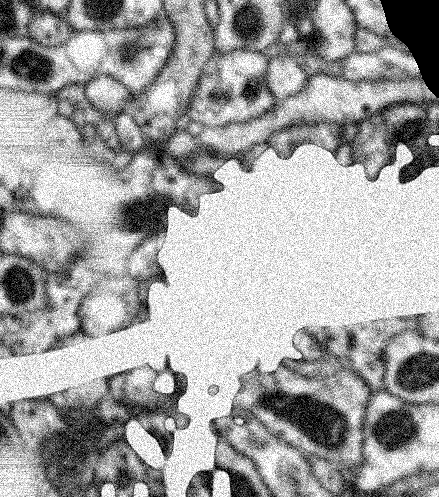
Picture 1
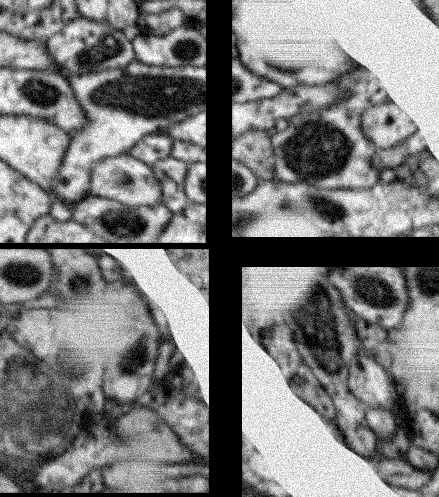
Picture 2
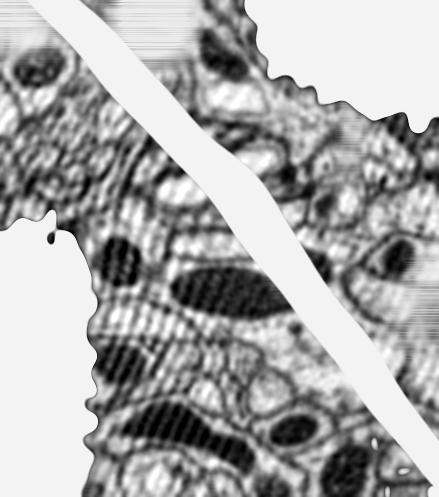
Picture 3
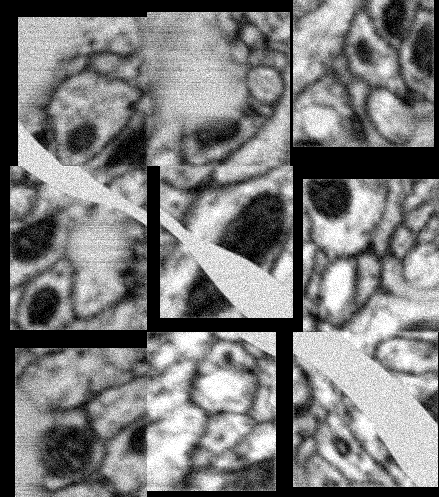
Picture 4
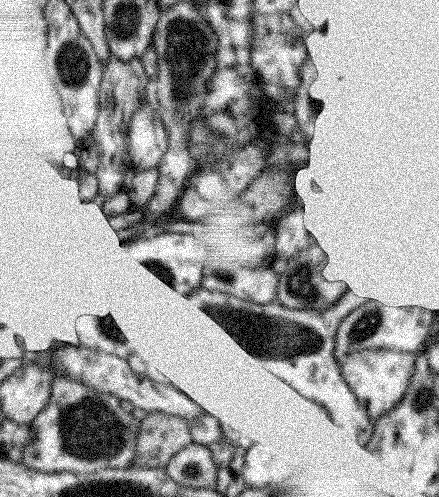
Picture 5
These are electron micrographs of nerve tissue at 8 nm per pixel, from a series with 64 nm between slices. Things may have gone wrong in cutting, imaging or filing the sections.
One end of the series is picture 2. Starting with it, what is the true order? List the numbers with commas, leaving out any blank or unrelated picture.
2, 5, 3, 4, 1

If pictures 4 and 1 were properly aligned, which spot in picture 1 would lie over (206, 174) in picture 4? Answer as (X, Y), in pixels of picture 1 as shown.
(160, 138)

